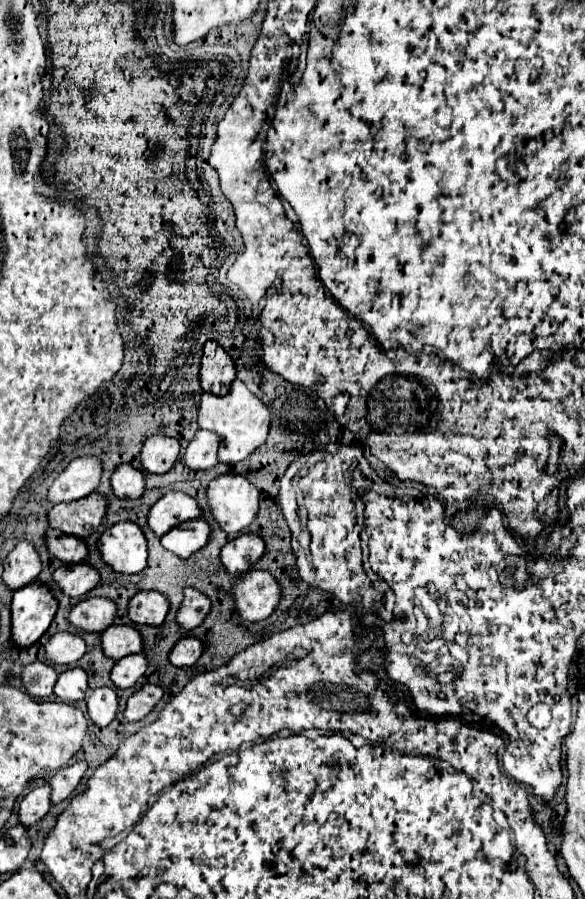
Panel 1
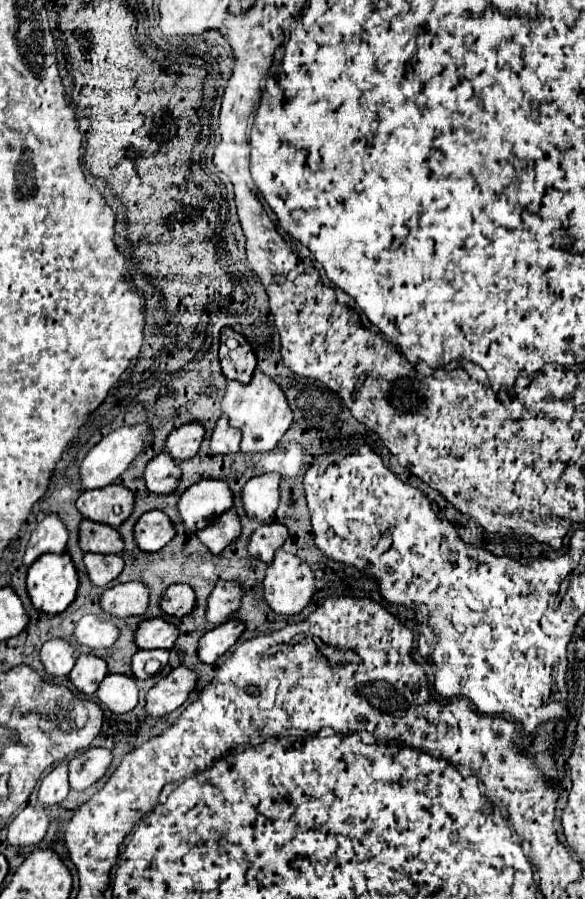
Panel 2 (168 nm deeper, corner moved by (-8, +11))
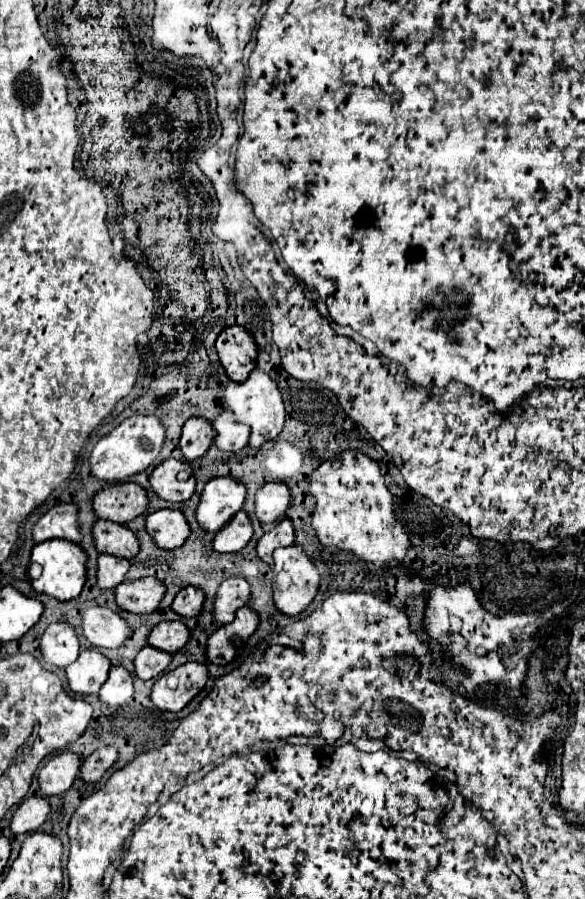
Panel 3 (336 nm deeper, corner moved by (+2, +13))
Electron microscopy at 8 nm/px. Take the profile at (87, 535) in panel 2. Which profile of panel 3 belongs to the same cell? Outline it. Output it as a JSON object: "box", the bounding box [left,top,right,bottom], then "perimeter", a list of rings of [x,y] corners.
{"box":[93,520,139,558],"perimeter":[[[99,520],[93,526],[93,536],[99,552],[121,556],[121,558],[135,558],[139,552],[137,536],[123,524],[115,524],[109,520]]]}

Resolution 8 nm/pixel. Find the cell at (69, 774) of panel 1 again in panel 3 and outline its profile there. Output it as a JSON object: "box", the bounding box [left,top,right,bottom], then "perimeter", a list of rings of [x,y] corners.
{"box":[81,746,117,782],"perimeter":[[[113,746],[99,748],[81,764],[81,778],[85,782],[97,782],[115,762],[117,762],[117,748]]]}

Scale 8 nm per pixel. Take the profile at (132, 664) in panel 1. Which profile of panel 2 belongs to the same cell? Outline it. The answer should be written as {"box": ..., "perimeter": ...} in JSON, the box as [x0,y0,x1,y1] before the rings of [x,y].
{"box":[131,650,169,680],"perimeter":[[[137,650],[131,658],[131,670],[137,680],[147,680],[169,660],[169,650]]]}

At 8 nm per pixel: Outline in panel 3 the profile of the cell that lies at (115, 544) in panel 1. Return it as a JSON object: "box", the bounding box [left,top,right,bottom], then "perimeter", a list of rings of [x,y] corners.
{"box":[147,508,189,548],"perimeter":[[[179,508],[157,510],[147,516],[147,532],[161,548],[179,548],[189,538],[189,522]]]}

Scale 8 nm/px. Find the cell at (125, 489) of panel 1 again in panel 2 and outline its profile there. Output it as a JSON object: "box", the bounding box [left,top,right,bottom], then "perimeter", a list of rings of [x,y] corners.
{"box":[143,452,181,494],"perimeter":[[[165,452],[153,456],[147,462],[145,470],[143,470],[143,478],[145,478],[147,490],[151,490],[155,494],[169,494],[169,492],[173,492],[177,488],[179,476],[181,476],[179,466]]]}

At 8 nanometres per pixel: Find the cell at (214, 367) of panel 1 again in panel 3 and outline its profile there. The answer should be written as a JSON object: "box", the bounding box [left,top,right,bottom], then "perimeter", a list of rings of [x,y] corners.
{"box":[217,326,259,382],"perimeter":[[[229,326],[217,338],[217,352],[227,376],[233,382],[241,382],[255,368],[259,348],[249,330],[241,326]]]}

